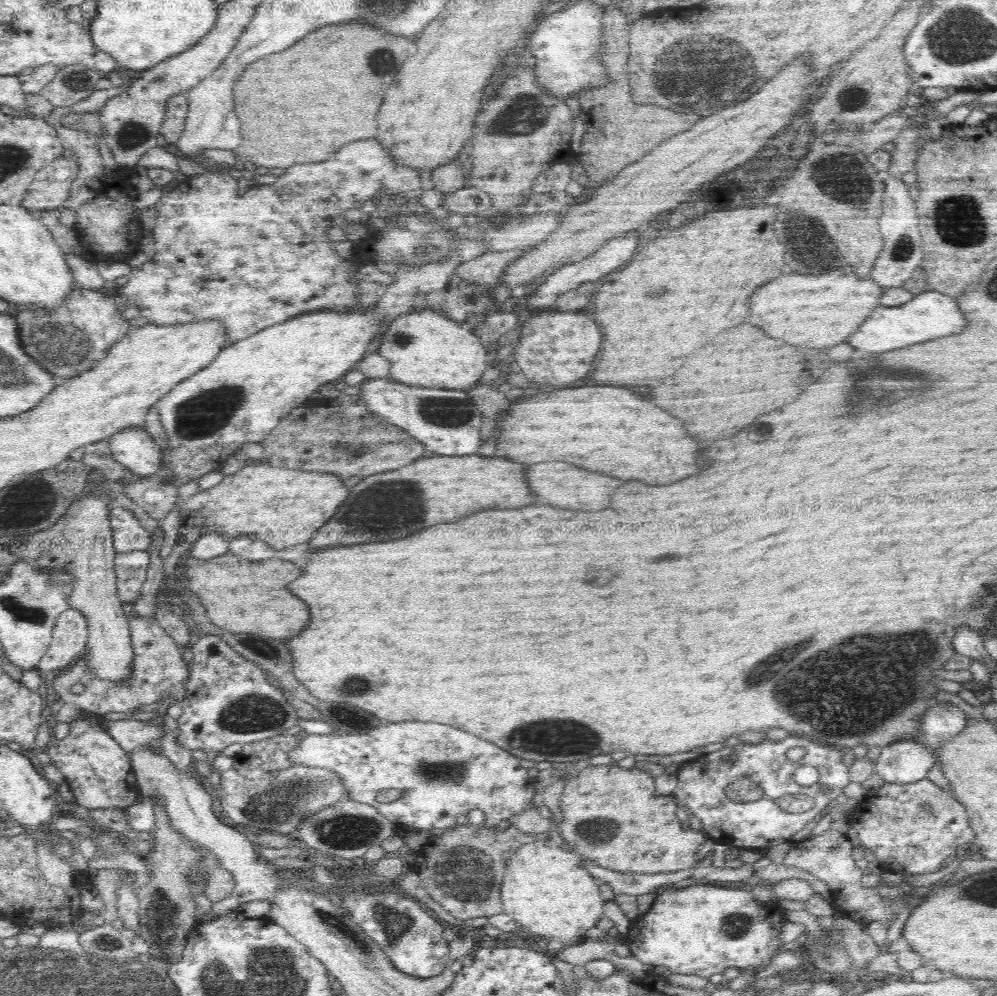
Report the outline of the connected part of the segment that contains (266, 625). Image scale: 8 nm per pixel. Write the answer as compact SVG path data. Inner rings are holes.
M230 551L212 560L189 557L181 560L184 576L189 580L188 588L199 597L208 618L224 632L247 633L250 637L263 635L271 640L288 640L308 626L308 606L286 590L286 586L302 574L302 568L294 562L250 562L244 560L244 557L234 556ZM280 594L288 594L288 598L282 598Z

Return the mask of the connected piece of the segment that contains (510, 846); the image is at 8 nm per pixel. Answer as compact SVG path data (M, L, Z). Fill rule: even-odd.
M474 824L454 825L450 829L435 831L429 837L427 844L423 846L415 858L414 870L420 877L420 887L423 887L434 902L441 904L454 918L465 921L468 918L478 916L489 917L502 913L498 904L502 904L502 884L504 884L508 860L512 858L512 854L518 848L533 843L538 837L535 834L526 834L512 826L499 830L497 826L488 828Z

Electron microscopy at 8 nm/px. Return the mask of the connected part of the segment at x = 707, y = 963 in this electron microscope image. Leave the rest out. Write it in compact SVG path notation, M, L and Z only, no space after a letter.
M710 884L707 885L697 885L690 886L690 888L682 888L682 890L674 890L674 892L664 892L663 894L658 894L653 902L653 905L644 914L634 914L633 923L630 930L627 932L627 942L626 945L631 950L631 954L636 957L640 962L644 964L649 964L652 966L665 966L669 968L674 974L686 974L686 975L698 975L702 978L708 978L712 974L718 974L718 978L721 980L721 974L726 970L726 968L744 968L747 972L757 972L760 968L768 965L770 959L774 954L778 954L778 950L782 948L784 940L778 939L778 934L780 930L784 928L784 924L787 923L785 917L784 909L779 905L760 905L758 901L754 899L754 894L751 892L746 892L746 890L737 889L734 885L725 884Z

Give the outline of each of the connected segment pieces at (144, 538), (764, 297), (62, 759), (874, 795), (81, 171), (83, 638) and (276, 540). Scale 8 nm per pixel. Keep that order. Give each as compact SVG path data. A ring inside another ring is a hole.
M114 508L110 511L109 521L113 532L115 553L128 551L145 551L152 538L150 530L142 528L140 521L125 508Z
M842 266L830 274L808 276L788 274L760 286L750 302L748 322L758 326L770 338L798 346L808 344L812 348L828 348L844 342L868 316L880 305L880 286L868 278L858 280L850 266Z
M76 719L70 724L70 734L63 740L59 740L55 746L50 745L46 752L52 760L52 770L59 772L64 776L65 781L72 790L76 804L86 809L128 809L136 804L139 796L141 796L140 788L138 788L135 779L135 773L131 766L131 758L106 729L102 729L100 725L92 725L86 719Z
M927 779L868 788L868 798L863 802L868 816L852 820L851 826L856 828L862 845L870 848L880 862L890 864L890 873L904 876L936 873L945 867L950 854L956 854L959 846L975 838L964 806L950 794Z
M127 82L123 85L108 86L106 89L97 87L88 98L72 104L72 106L54 107L51 113L44 118L56 129L63 148L74 151L76 163L78 163L78 172L71 184L69 200L63 206L76 210L77 224L75 230L81 242L85 246L92 246L93 250L104 252L106 255L122 255L127 250L133 255L138 251L137 246L141 239L142 227L138 223L137 211L134 206L138 192L129 183L130 167L104 171L102 157L98 151L100 139L92 135L91 132L68 129L60 123L60 120L68 114L99 113L111 98L126 92L129 85L130 83Z
M77 610L62 612L57 618L50 648L40 659L37 668L43 678L69 669L80 658L87 645L88 625L84 615Z
M256 462L254 466L244 467L238 474L228 474L219 484L188 497L180 508L178 535L191 545L206 532L220 532L228 541L238 536L250 536L252 539L266 542L274 550L282 550L308 542L332 518L332 514L346 500L346 496L348 488L342 486L342 480L332 474L284 470L267 462Z

